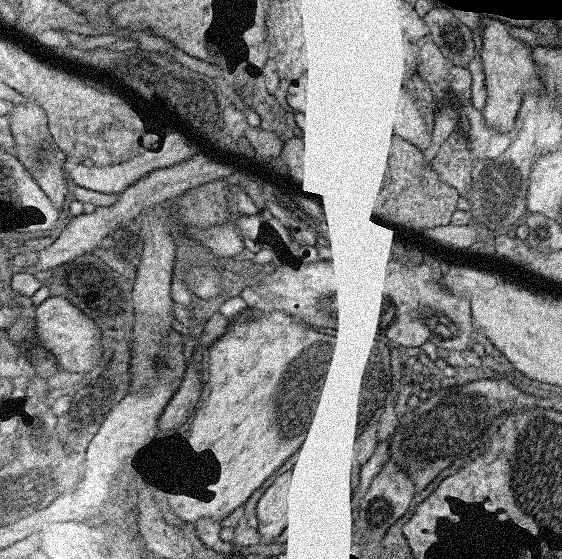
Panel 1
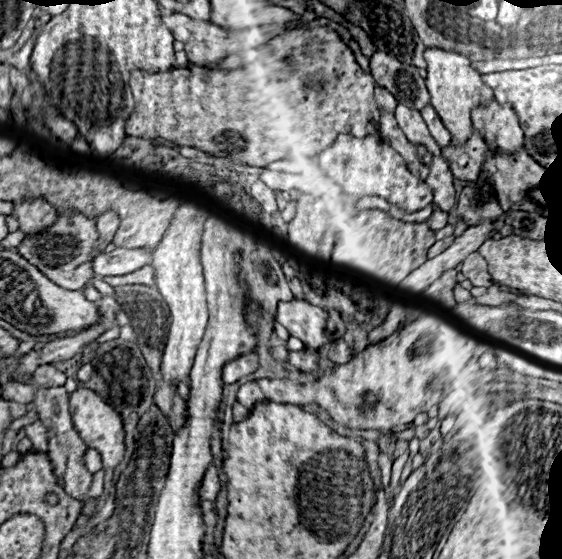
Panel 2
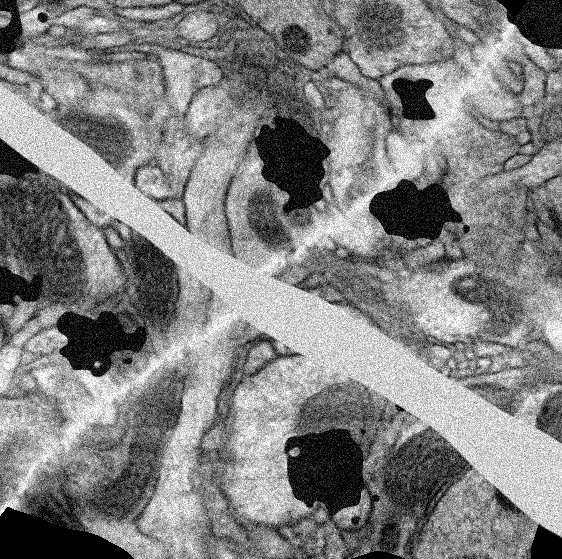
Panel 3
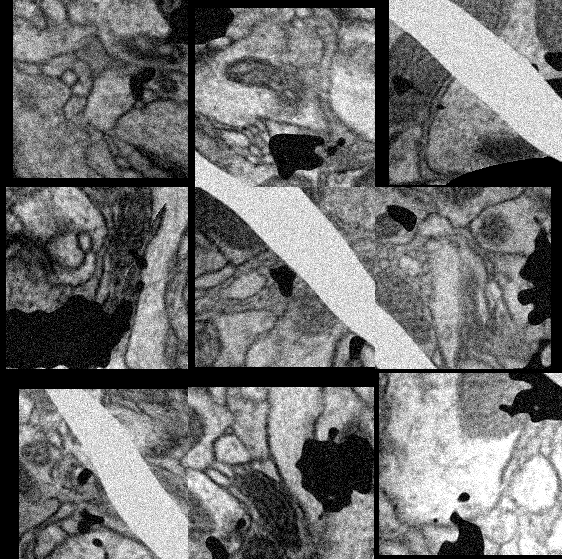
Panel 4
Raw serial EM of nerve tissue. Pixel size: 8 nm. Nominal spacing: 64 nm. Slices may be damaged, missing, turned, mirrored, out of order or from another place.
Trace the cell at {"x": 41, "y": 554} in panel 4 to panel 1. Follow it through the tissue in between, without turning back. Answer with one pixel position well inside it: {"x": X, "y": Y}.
{"x": 233, "y": 307}

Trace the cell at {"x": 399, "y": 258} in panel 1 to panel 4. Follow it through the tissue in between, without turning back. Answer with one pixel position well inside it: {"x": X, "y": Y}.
{"x": 457, "y": 279}

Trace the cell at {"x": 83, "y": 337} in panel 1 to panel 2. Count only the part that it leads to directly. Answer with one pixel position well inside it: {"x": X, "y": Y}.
{"x": 100, "y": 427}

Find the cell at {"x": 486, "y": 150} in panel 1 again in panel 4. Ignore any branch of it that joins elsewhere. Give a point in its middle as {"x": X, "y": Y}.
{"x": 120, "y": 18}

